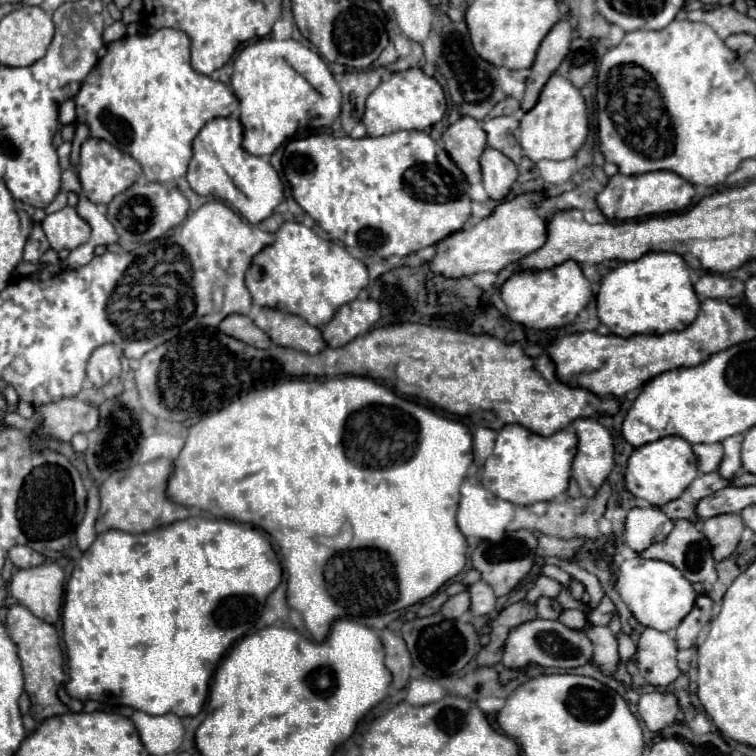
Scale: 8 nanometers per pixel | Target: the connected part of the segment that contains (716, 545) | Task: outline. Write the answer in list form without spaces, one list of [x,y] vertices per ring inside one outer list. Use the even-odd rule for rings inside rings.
[[[740,514],[714,516],[714,518],[704,520],[702,524],[704,524],[704,528],[702,528],[704,536],[712,544],[714,560],[720,562],[720,560],[728,558],[736,550],[740,536],[744,532],[744,522],[742,522]]]

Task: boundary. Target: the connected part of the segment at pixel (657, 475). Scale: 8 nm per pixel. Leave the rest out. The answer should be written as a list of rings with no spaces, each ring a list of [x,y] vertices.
[[[666,436],[656,442],[644,444],[632,452],[626,466],[626,488],[636,496],[648,500],[652,506],[664,506],[670,500],[676,500],[688,484],[696,478],[696,456],[692,446],[680,436]]]

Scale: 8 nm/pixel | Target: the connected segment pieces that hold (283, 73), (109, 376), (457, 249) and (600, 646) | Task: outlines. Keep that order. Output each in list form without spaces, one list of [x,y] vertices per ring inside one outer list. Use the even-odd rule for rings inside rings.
[[[262,38],[242,48],[234,60],[232,90],[240,100],[240,112],[242,112],[240,122],[244,126],[244,148],[254,156],[274,154],[286,140],[306,130],[310,120],[320,116],[322,108],[326,108],[328,112],[328,108],[332,106],[334,118],[340,116],[340,108],[342,108],[342,92],[336,80],[332,78],[328,66],[324,64],[324,60],[316,52],[312,52],[308,46],[296,40],[278,42],[274,38]],[[312,84],[320,84],[320,92]]]
[[[114,344],[100,346],[92,352],[86,366],[86,376],[94,384],[94,388],[102,388],[104,384],[120,376],[120,356],[122,352]]]
[[[528,192],[506,200],[492,212],[490,218],[478,220],[460,232],[450,234],[436,246],[434,258],[428,262],[432,272],[448,278],[464,278],[478,272],[500,272],[502,268],[520,262],[524,256],[536,252],[546,242],[546,222],[536,214],[536,206],[544,200],[540,192]]]
[[[586,624],[584,632],[594,644],[594,654],[592,654],[594,668],[598,668],[606,676],[612,676],[618,670],[618,662],[620,662],[616,636],[610,632],[610,628],[592,626],[592,624]]]

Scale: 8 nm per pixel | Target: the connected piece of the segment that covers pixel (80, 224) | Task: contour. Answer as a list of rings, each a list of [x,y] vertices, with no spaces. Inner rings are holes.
[[[66,206],[60,212],[48,214],[42,222],[42,230],[50,246],[58,250],[74,250],[90,238],[90,224],[78,216],[76,208]]]

